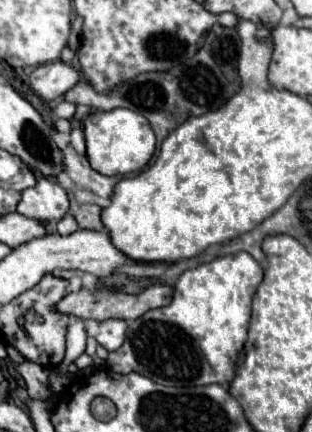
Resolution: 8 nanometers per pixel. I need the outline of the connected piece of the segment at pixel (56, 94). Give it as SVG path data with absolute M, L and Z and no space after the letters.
M61 60L37 66L29 76L29 88L43 100L61 98L79 82L79 72Z

